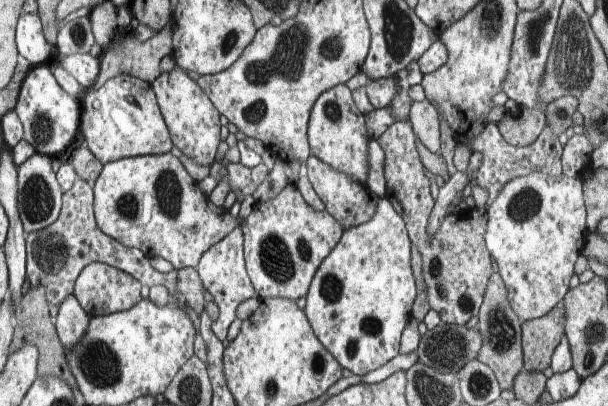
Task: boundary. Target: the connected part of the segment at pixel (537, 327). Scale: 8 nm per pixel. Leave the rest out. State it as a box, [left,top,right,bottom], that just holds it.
[524,306,567,372]

